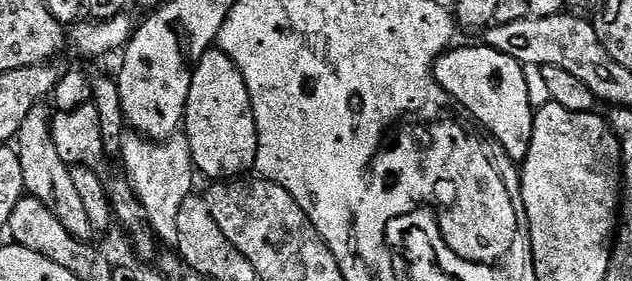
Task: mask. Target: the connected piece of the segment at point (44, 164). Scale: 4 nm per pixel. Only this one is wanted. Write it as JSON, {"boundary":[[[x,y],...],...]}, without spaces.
{"boundary":[[[37,104],[30,110],[16,137],[16,148],[22,162],[22,172],[25,191],[38,198],[57,218],[66,226],[68,232],[79,240],[91,241],[94,233],[88,222],[83,201],[74,185],[71,176],[71,167],[62,162],[58,148],[54,144],[52,134],[52,112]]]}

